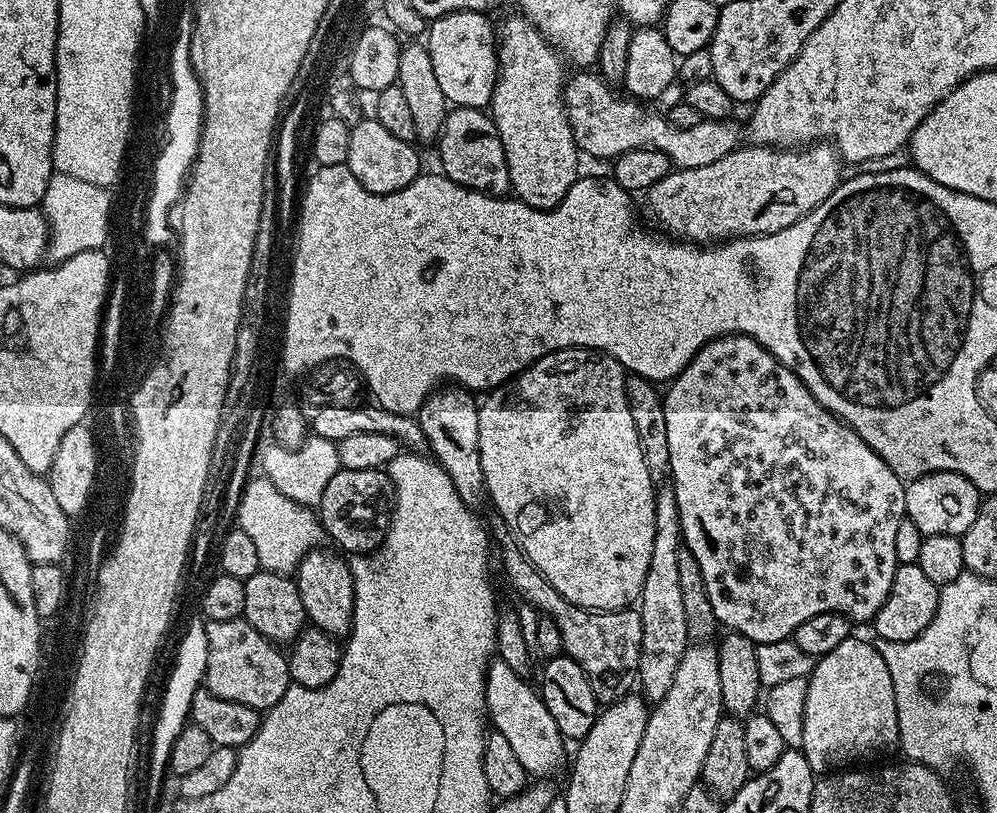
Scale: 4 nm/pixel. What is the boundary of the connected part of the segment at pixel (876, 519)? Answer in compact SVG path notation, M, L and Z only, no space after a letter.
M720 336L698 350L698 354L667 385L668 393L662 396L666 416L667 445L669 447L670 483L678 498L678 514L682 544L698 562L703 581L710 598L714 616L725 629L750 638L757 646L776 645L787 641L806 618L814 614L840 612L853 622L875 621L882 602L890 594L890 586L896 573L894 534L900 521L906 516L906 488L900 479L886 466L886 462L850 427L826 410L806 390L801 380L774 354L766 351L753 336Z

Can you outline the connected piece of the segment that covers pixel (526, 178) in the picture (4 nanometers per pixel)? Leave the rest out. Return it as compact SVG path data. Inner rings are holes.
M515 15L498 28L500 74L490 115L506 150L515 199L535 208L553 208L564 201L578 178L578 149L564 109L565 61L527 16Z

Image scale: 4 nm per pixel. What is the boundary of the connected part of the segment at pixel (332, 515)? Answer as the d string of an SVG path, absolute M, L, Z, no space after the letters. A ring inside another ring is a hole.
M383 468L374 470L340 470L330 479L318 507L324 535L337 544L344 554L367 554L376 551L386 538L392 521L396 491L392 479Z

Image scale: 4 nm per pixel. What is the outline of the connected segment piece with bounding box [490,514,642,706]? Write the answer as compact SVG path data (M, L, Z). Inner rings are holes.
M498 514L493 515L490 532L495 543L496 540L500 543L500 558L513 590L521 596L520 600L525 605L536 608L540 616L548 616L554 626L558 626L558 634L562 634L563 655L574 658L574 662L582 666L582 674L590 678L597 701L607 706L629 695L637 687L640 675L642 618L639 611L626 607L619 608L617 612L592 612L562 598L562 594L558 594L558 590L554 590L547 578L528 561L512 531Z

